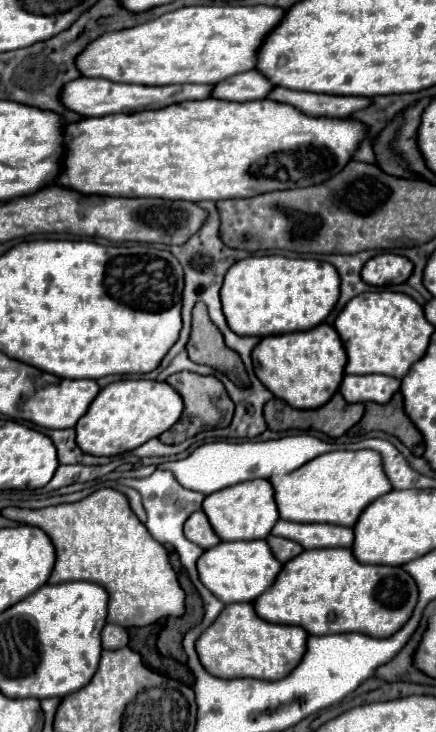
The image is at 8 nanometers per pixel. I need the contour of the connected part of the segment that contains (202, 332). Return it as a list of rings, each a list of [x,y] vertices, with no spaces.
[[[198,303],[192,311],[192,333],[186,349],[194,363],[208,365],[220,373],[230,373],[230,381],[234,381],[238,387],[250,387],[240,355],[226,347],[224,337],[210,321],[204,303]]]

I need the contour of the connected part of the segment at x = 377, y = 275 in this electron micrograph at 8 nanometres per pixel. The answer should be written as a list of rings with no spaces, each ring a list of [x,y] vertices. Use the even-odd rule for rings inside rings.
[[[382,253],[372,257],[362,271],[362,279],[372,287],[386,287],[386,285],[398,285],[408,281],[412,275],[414,263],[402,255],[394,253]]]

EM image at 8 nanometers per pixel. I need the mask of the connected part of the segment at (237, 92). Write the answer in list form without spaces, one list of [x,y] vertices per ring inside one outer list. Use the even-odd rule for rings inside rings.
[[[248,71],[216,83],[210,97],[224,101],[256,101],[266,97],[268,89],[272,89],[272,83],[268,83],[264,75],[258,71]]]

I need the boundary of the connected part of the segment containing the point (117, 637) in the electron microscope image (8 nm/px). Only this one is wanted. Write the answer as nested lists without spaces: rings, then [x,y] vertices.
[[[106,623],[102,629],[102,647],[104,649],[120,649],[128,645],[128,633],[124,627],[114,625],[114,623]]]

